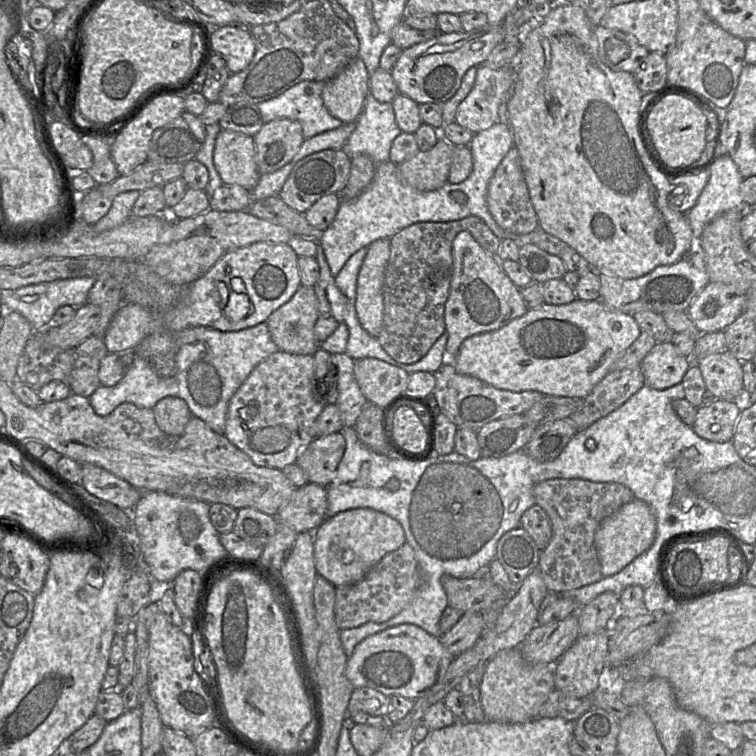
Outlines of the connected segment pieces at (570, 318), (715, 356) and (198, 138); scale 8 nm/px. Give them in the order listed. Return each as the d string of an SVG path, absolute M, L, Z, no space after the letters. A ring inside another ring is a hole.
M576 298L564 305L543 304L530 309L502 328L465 339L452 359L457 373L475 377L497 389L512 392L537 391L543 395L583 399L613 369L619 358L639 337L641 329L633 316L606 306L602 301Z
M724 350L710 354L696 364L707 390L717 399L735 402L744 388L742 361Z
M184 111L173 121L153 132L147 160L185 163L194 159L204 140L205 125L198 116Z

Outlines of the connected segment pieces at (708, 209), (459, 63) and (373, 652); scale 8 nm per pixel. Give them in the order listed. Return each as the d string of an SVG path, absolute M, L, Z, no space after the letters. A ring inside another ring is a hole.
M728 154L717 157L696 204L688 212L683 212L692 228L694 243L700 239L705 226L716 216L731 209L747 211L750 208L740 194L743 180L744 177Z
M519 2L497 25L487 24L472 32L439 33L426 42L403 50L391 70L399 94L408 96L419 105L445 103L456 94L471 67L483 65L495 46L503 41L521 40L523 33L537 26L548 11L539 9L539 6L521 6Z
M400 624L361 641L348 658L346 677L354 688L369 687L387 696L416 700L441 683L454 658L439 638L416 625Z

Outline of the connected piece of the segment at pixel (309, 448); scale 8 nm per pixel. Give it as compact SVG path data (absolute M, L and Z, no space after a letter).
M342 432L315 437L297 457L296 464L310 483L327 487L335 477L346 448Z

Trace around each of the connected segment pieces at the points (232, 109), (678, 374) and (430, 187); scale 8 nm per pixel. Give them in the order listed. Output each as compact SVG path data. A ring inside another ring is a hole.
M239 102L228 106L218 124L222 130L241 132L253 137L264 123L257 104Z
M672 342L657 343L641 362L645 384L657 390L670 388L682 382L692 365Z
M445 139L428 151L419 151L398 165L402 180L423 192L434 191L448 182L455 146Z

